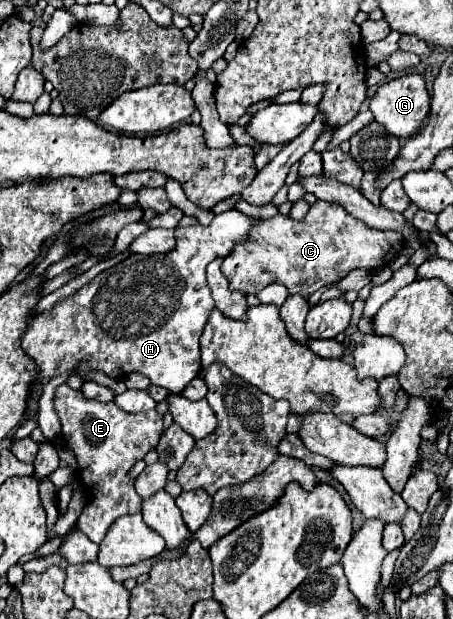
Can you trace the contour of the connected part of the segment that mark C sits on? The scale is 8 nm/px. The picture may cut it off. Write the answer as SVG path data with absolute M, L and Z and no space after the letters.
M317 199L303 221L277 215L253 225L247 239L237 243L223 259L221 271L229 279L229 287L245 295L255 295L269 283L281 283L289 293L299 293L309 299L315 291L341 281L353 269L373 271L387 265L401 251L401 243L391 243L391 237L401 235L397 231L371 229L363 221L349 217L341 205Z

